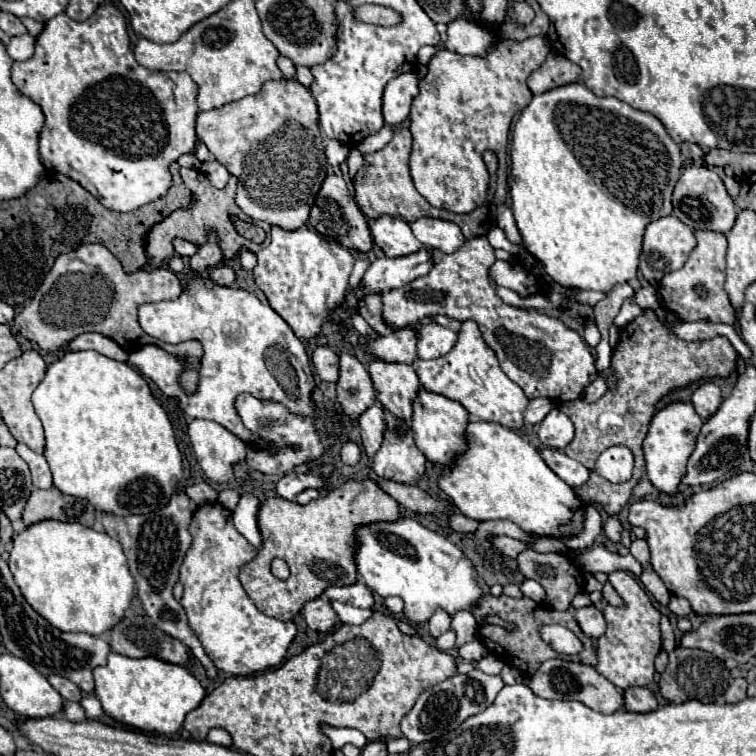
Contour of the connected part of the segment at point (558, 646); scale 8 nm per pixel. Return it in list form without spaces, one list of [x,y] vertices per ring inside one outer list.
[[[559,624],[543,626],[541,628],[541,638],[561,654],[575,654],[575,652],[581,652],[581,648],[583,648],[579,638],[571,630],[567,630]]]

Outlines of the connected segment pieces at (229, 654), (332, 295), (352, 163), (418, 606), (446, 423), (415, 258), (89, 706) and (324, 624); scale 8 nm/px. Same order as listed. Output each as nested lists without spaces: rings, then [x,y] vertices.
[[[217,502],[199,506],[189,530],[193,534],[193,546],[181,566],[179,580],[185,586],[181,604],[205,652],[219,670],[233,676],[251,676],[275,668],[285,658],[297,628],[293,622],[265,616],[245,594],[239,582],[239,568],[249,562],[257,550],[235,530],[231,512],[223,510]]]
[[[273,226],[271,236],[271,244],[257,252],[257,266],[253,268],[255,284],[265,294],[271,308],[291,326],[295,336],[301,342],[311,340],[329,320],[329,310],[345,298],[355,260],[351,250],[337,242],[327,242],[311,228],[281,230],[281,226]]]
[[[351,148],[349,152],[349,176],[353,178],[355,172],[363,166],[363,154],[357,150],[357,148]]]
[[[413,518],[357,526],[355,564],[359,578],[381,598],[403,598],[403,614],[417,626],[427,622],[437,608],[445,608],[449,614],[455,614],[457,610],[471,610],[471,604],[481,598],[481,588],[475,582],[475,568],[463,552],[447,538],[425,528]]]
[[[421,388],[413,402],[413,418],[411,418],[411,428],[415,432],[417,448],[425,454],[427,460],[449,466],[453,458],[465,450],[465,426],[469,422],[467,418],[469,412],[459,402],[453,402],[443,394],[433,394]]]
[[[427,248],[399,258],[377,258],[375,262],[369,264],[357,288],[357,298],[363,298],[367,292],[401,288],[411,280],[429,274],[431,268],[433,268],[433,254]]]
[[[85,694],[83,700],[81,700],[81,706],[85,708],[87,718],[101,718],[101,716],[105,716],[105,710],[103,710],[103,706],[101,706],[101,702],[99,702],[99,698],[95,694]]]
[[[315,598],[315,600],[307,602],[303,606],[303,616],[305,616],[307,626],[317,632],[329,632],[339,622],[335,610],[331,608],[329,600],[325,600],[325,598]]]

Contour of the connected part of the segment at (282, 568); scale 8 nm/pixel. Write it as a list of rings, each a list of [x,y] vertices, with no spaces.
[[[276,558],[272,561],[271,571],[274,576],[281,580],[286,580],[290,575],[290,571],[286,562],[283,559],[279,558]]]

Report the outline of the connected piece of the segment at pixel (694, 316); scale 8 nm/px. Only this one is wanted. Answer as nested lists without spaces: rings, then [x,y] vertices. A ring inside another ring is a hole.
[[[697,230],[695,232],[697,246],[689,254],[685,266],[681,270],[665,274],[659,282],[659,296],[663,300],[663,308],[679,316],[681,320],[711,320],[711,322],[723,322],[733,324],[735,322],[735,310],[731,306],[729,294],[725,292],[725,252],[727,252],[727,238],[721,232],[713,230]],[[695,284],[703,284],[709,294],[707,298],[699,298],[693,292]]]

